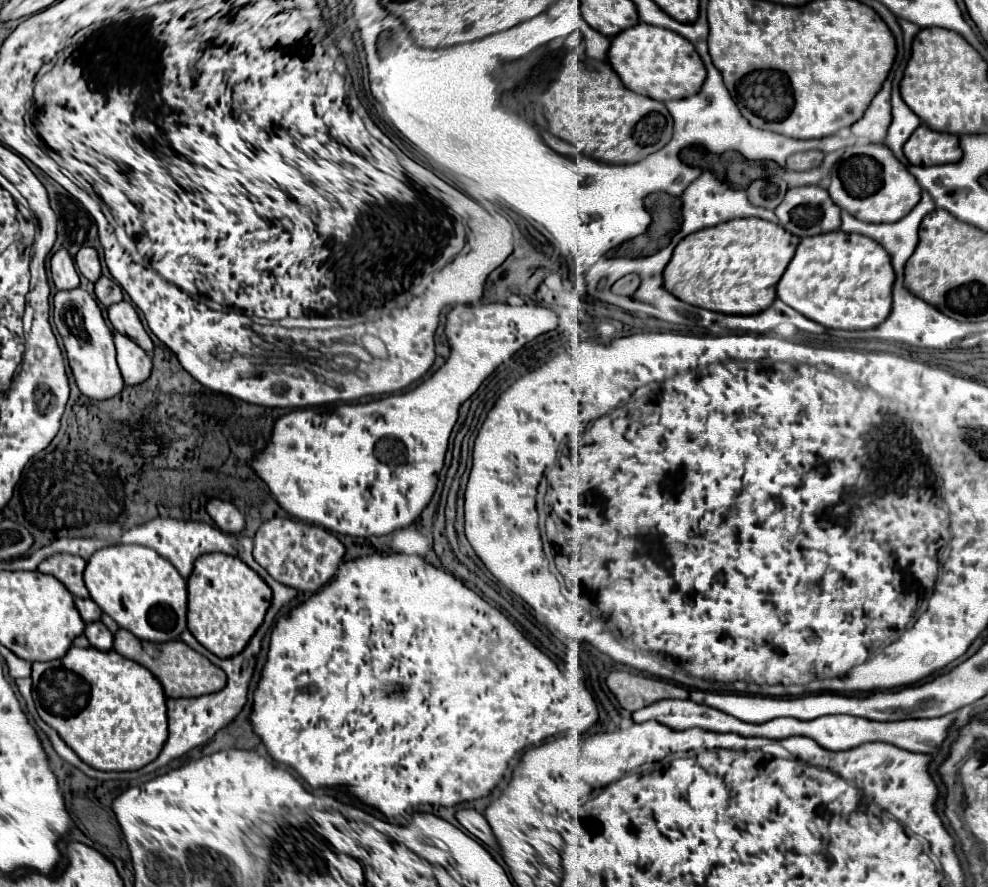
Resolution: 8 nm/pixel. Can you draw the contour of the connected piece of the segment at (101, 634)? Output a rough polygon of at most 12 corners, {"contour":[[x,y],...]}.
{"contour":[[103,622],[87,624],[85,636],[97,650],[113,648],[113,634]]}

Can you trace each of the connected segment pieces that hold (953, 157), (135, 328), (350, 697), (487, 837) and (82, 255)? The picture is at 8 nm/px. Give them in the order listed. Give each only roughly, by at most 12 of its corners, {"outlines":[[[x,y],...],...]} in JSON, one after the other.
{"outlines":[[[919,126],[905,144],[915,166],[957,162],[959,136]],[[129,302],[109,306],[111,326],[151,354],[153,342]],[[419,556],[279,618],[251,724],[392,819],[599,712]],[[475,808],[457,810],[459,824],[483,844],[497,848],[487,820]],[[83,246],[75,264],[95,282],[101,276],[97,250]]]}

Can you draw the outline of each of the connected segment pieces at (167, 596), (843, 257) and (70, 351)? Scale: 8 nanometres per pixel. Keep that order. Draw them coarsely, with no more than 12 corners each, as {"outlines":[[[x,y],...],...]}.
{"outlines":[[[101,548],[95,604],[139,640],[179,640],[187,582],[155,550]],[[839,230],[801,240],[777,298],[825,328],[891,312],[891,258]],[[83,288],[59,290],[53,320],[85,396],[125,382],[111,330]]]}

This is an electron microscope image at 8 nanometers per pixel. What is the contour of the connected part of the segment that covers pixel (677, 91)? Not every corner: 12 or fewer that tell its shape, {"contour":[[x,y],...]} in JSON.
{"contour":[[637,24],[611,40],[629,90],[661,102],[697,94],[703,60],[677,32]]}

